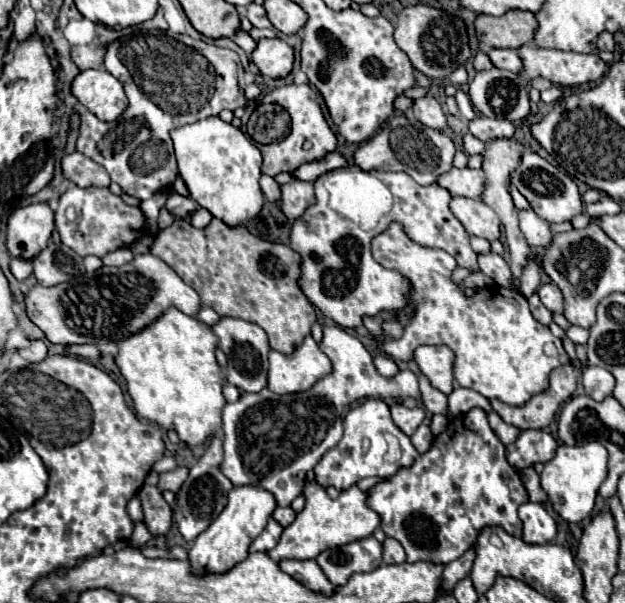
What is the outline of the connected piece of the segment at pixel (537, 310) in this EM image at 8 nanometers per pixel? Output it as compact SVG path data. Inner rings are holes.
M536 293L528 297L528 303L530 303L530 311L532 311L532 315L534 315L542 325L548 325L548 323L552 321L552 313L540 303L540 299L538 299Z

